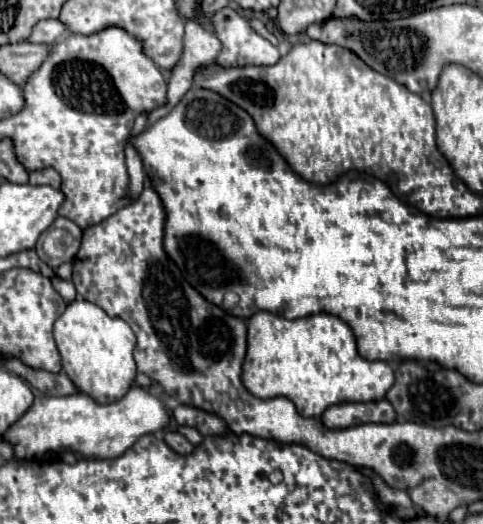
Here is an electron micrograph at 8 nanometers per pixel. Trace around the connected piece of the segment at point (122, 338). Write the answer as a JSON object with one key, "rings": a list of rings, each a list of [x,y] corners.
{"rings":[[[77,297],[55,321],[53,335],[65,373],[79,387],[79,391],[87,393],[97,403],[119,401],[133,387],[137,375],[133,349],[137,341],[131,327],[123,319],[109,317],[99,305]]]}

